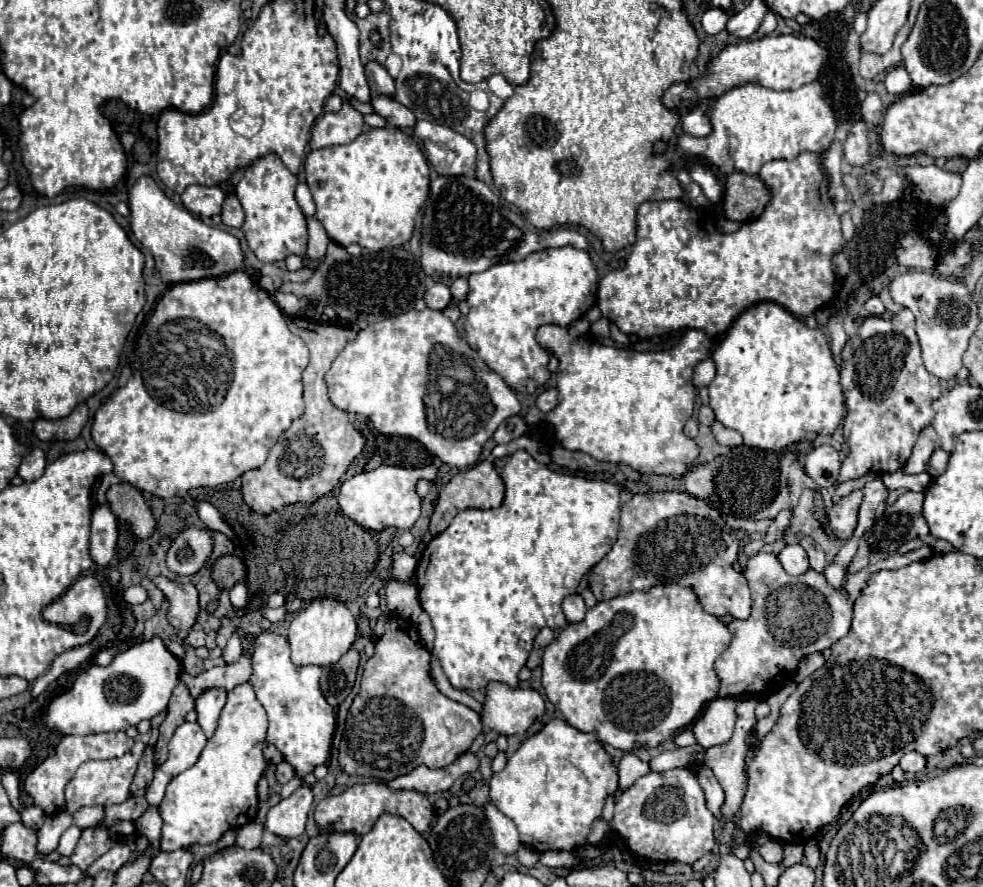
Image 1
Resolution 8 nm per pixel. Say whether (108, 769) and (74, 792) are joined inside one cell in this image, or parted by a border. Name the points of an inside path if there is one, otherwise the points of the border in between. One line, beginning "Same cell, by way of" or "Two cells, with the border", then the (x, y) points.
Same cell, by way of (94, 782)

